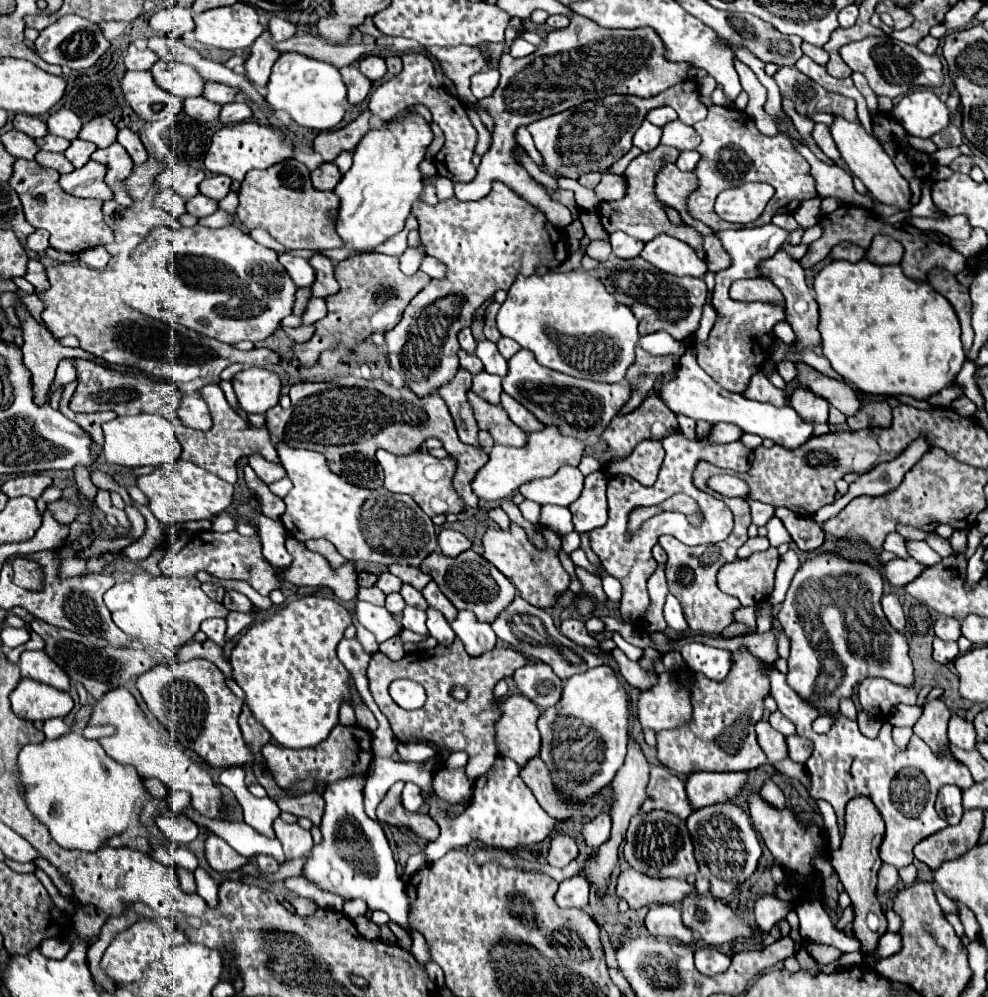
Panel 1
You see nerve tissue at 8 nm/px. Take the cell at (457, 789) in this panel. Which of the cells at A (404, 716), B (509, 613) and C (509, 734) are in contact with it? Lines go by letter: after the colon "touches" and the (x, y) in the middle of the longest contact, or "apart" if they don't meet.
A: touches (466, 776)
B: apart
C: apart

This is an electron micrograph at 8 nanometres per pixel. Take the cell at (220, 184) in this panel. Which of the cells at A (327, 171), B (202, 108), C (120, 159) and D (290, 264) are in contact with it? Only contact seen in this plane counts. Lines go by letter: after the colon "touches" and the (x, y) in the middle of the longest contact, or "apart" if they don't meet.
A: apart
B: apart
C: apart
D: apart

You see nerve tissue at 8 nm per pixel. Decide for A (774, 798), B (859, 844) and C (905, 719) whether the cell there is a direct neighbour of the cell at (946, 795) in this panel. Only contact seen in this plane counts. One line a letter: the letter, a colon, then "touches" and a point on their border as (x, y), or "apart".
A: apart
B: apart
C: apart

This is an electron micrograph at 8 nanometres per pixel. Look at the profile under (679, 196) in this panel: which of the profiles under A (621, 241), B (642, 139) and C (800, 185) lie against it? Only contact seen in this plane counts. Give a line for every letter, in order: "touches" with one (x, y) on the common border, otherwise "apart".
A: apart
B: apart
C: touches (686, 208)

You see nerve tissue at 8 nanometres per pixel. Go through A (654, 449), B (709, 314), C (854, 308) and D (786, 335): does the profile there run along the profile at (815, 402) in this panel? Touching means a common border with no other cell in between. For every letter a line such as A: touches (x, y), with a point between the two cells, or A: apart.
A: apart
B: touches (799, 415)
C: apart
D: apart

